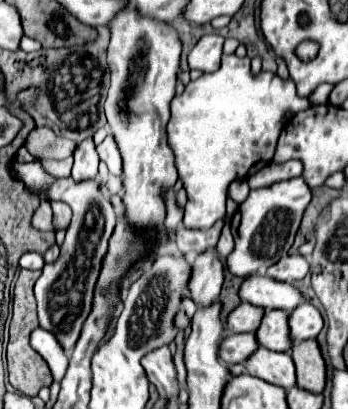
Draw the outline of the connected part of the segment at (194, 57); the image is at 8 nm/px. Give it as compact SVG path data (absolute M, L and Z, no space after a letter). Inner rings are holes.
M219 34L203 36L195 44L195 48L191 50L191 54L187 56L189 66L197 68L201 72L215 72L219 68L219 62L221 62L223 42L225 42L225 38L219 36Z

